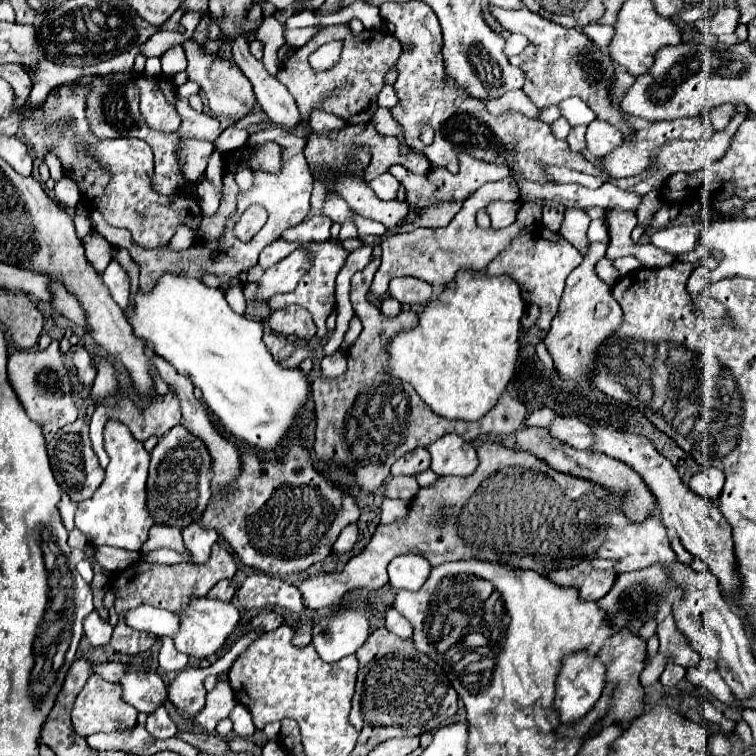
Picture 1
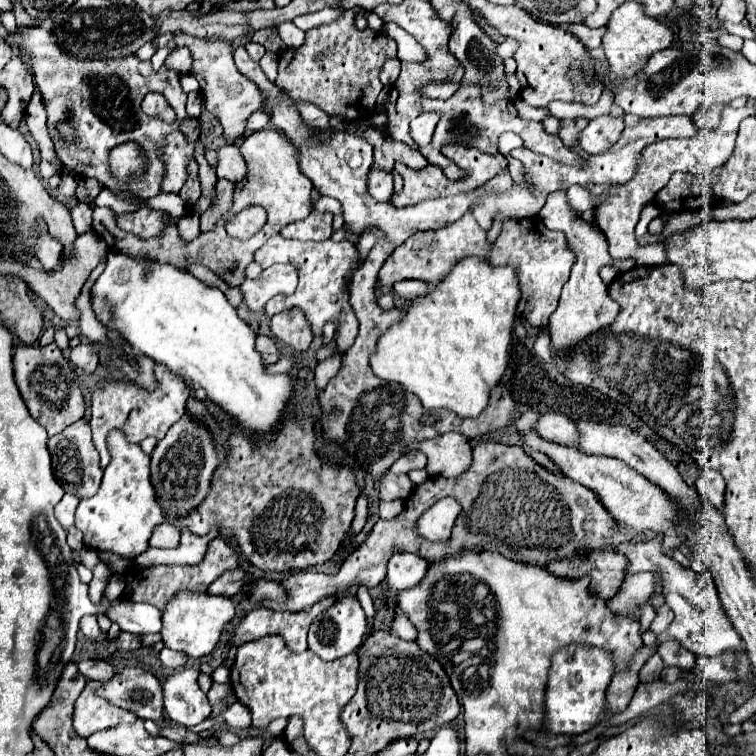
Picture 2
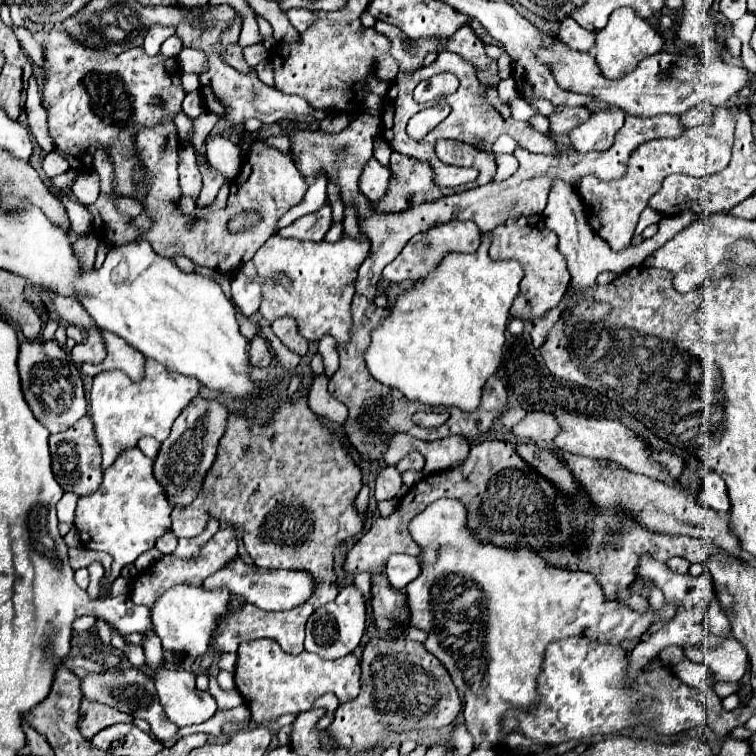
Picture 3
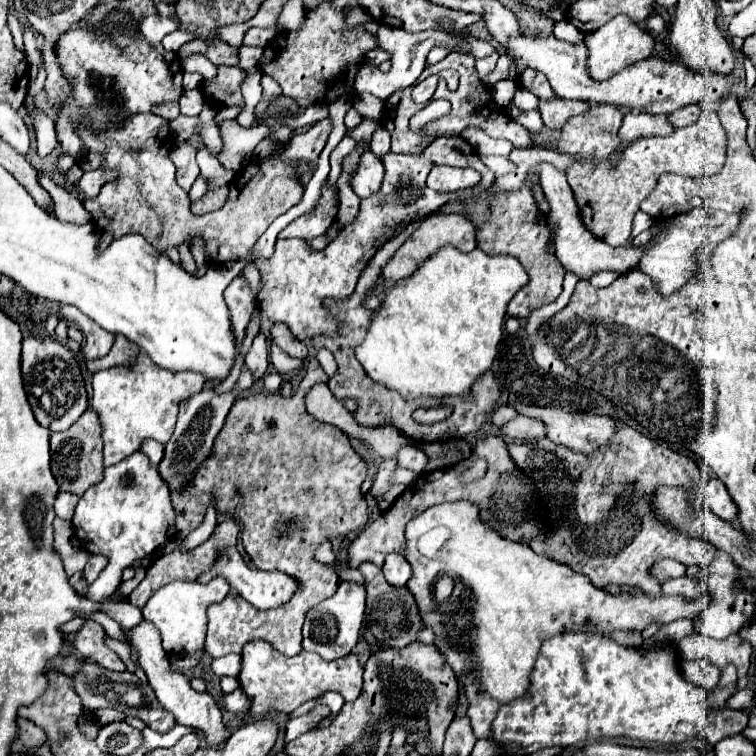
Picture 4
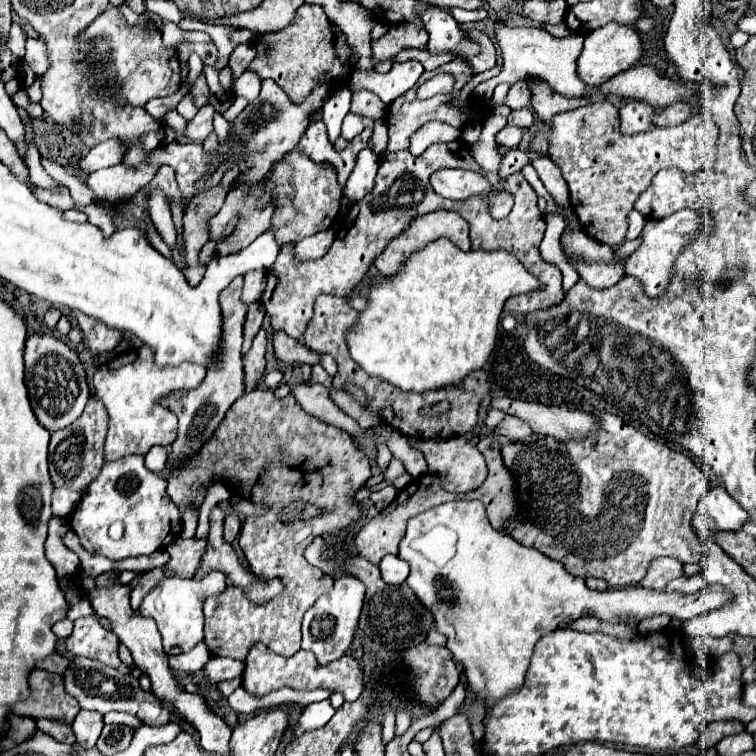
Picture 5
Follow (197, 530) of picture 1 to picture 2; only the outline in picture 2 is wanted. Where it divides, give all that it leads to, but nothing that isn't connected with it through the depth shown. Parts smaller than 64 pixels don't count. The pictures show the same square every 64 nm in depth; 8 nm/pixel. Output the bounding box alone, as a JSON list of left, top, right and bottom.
[134,530,218,566]

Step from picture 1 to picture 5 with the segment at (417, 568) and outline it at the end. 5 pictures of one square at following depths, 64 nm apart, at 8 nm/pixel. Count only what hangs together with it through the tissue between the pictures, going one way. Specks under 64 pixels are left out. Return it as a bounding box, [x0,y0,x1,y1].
[378,554,410,584]

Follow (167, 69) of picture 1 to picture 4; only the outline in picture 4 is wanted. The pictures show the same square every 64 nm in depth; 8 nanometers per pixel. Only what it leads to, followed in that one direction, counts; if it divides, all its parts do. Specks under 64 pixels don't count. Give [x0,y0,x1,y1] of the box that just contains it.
[180,54,216,78]

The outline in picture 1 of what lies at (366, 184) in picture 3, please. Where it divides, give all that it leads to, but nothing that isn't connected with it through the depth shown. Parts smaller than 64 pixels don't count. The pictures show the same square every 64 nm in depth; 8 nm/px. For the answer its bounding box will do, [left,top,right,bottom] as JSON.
[370,174,400,200]

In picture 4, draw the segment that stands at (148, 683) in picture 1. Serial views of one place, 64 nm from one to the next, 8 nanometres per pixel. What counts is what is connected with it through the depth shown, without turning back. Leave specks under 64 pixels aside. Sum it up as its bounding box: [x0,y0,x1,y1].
[72,662,174,734]

